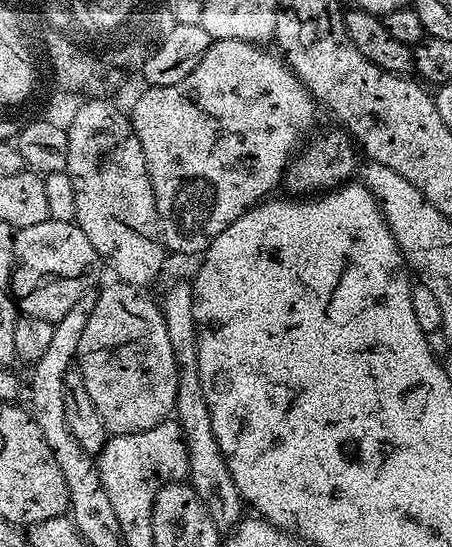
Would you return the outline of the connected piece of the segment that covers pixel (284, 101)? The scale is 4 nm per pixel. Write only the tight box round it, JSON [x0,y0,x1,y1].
[130,40,318,254]

